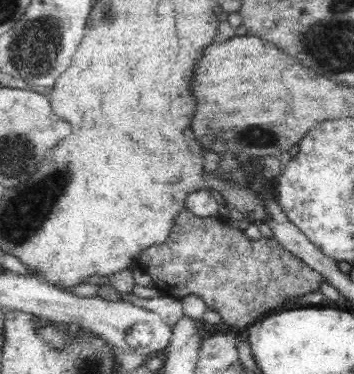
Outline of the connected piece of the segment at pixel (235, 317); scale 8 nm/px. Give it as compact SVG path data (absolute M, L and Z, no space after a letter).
M187 209L178 214L167 240L162 245L151 245L142 250L134 264L151 276L154 287L162 295L168 295L175 300L182 300L191 294L197 295L208 310L221 315L223 323L240 329L256 323L261 314L287 300L317 292L319 285L325 283L325 277L321 273L317 273L289 252L274 237L261 237L252 241L244 231L232 227L219 216L199 218Z

